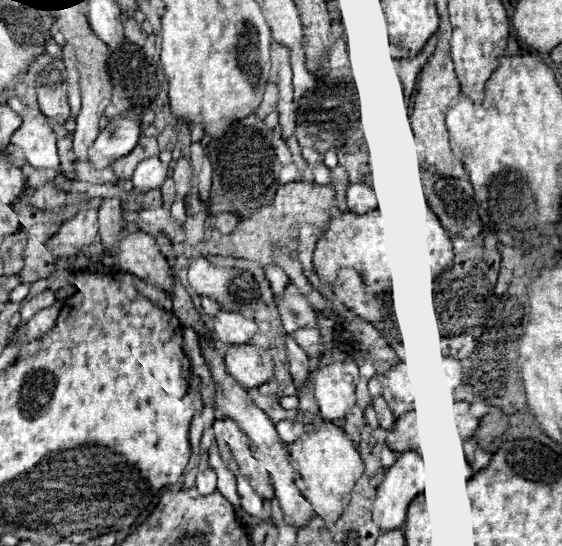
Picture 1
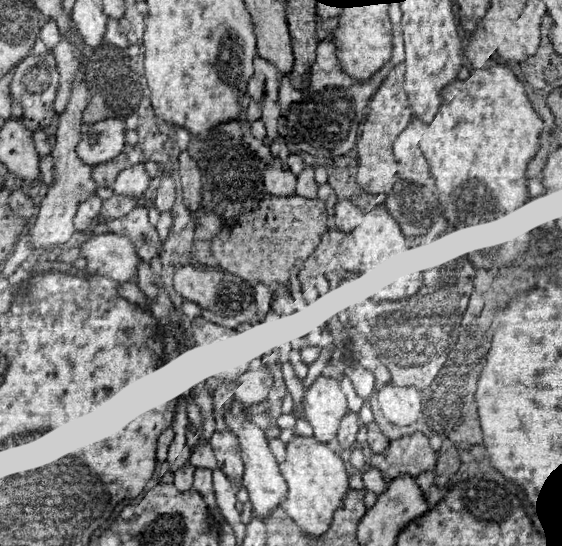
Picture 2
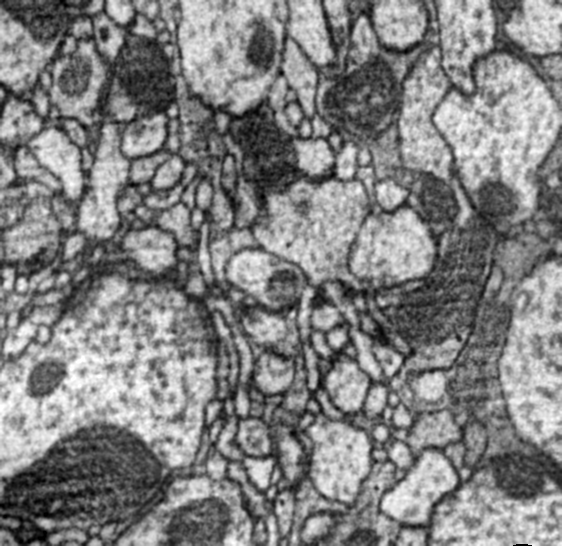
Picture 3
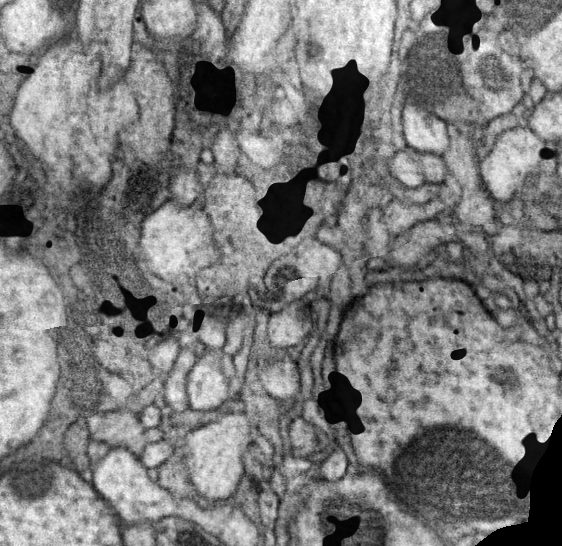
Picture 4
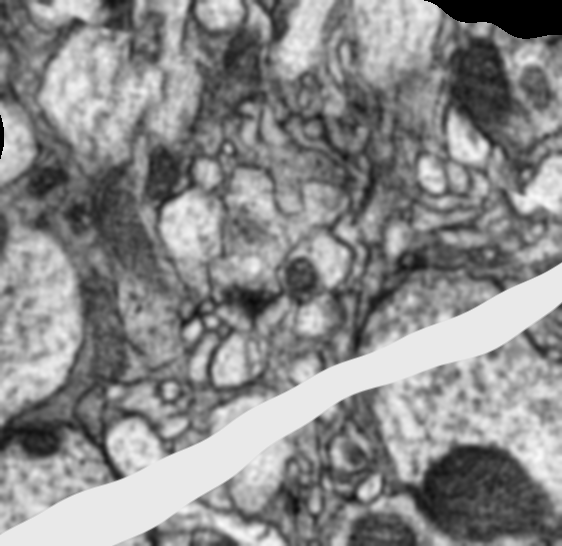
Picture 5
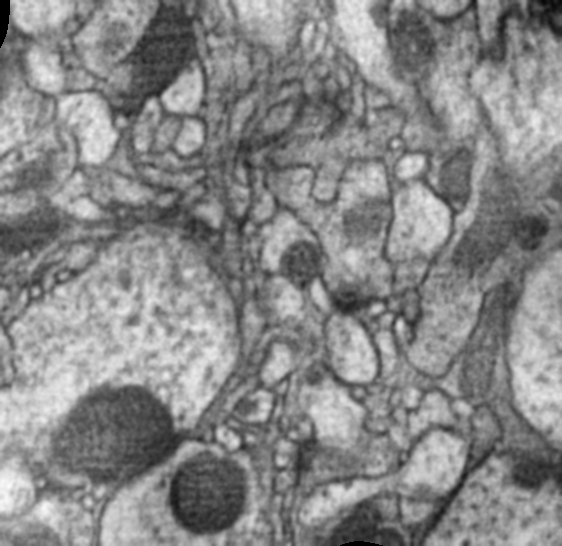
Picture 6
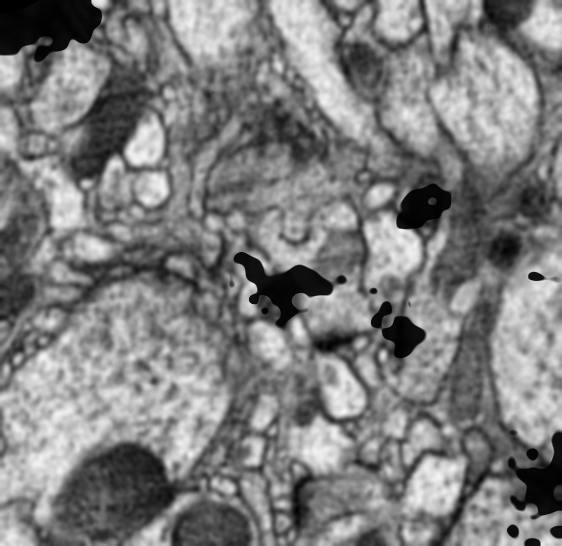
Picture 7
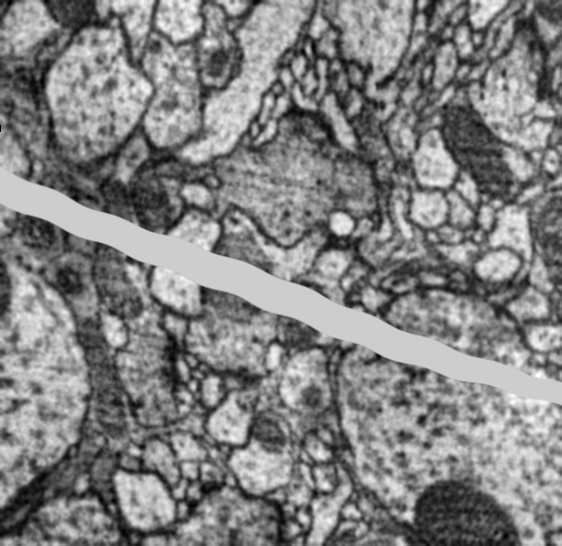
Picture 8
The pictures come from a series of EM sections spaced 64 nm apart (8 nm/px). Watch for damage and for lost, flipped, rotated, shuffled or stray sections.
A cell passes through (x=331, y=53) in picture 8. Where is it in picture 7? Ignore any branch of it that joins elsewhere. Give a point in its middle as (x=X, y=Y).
(x=259, y=50)

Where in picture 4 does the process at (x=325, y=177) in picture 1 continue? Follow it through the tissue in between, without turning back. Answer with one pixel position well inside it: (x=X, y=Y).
(x=226, y=154)

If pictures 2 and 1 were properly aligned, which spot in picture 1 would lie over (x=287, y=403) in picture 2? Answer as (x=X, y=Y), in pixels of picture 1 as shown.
(x=289, y=386)

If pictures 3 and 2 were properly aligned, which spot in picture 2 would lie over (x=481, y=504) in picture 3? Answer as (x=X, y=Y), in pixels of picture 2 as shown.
(x=448, y=529)

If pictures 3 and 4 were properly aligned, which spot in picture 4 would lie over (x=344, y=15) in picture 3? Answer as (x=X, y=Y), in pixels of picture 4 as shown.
(x=227, y=13)

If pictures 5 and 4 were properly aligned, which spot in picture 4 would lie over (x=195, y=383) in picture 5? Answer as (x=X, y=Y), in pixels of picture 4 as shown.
(x=174, y=405)

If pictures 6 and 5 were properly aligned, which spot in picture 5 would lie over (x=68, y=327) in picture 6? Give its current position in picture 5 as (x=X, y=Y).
(x=541, y=400)

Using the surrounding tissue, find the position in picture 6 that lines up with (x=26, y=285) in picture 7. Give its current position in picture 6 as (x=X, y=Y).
(x=51, y=218)

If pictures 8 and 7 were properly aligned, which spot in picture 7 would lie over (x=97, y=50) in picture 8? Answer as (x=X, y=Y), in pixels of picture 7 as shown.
(x=483, y=50)

